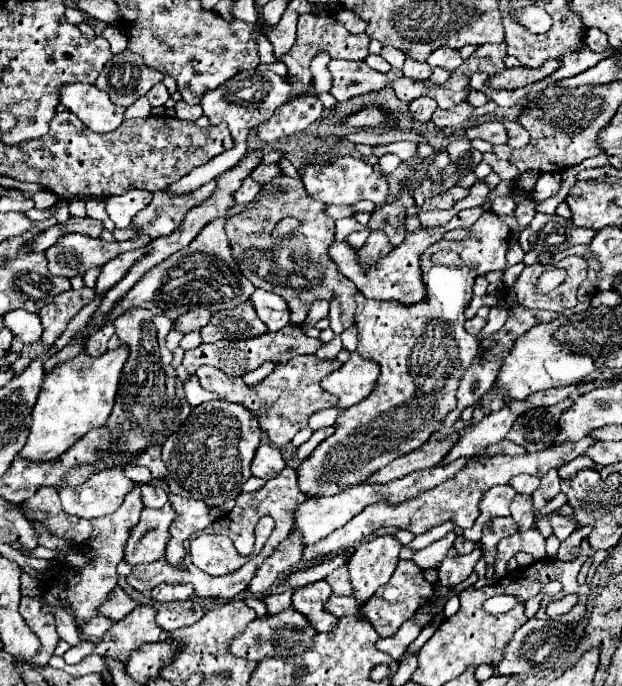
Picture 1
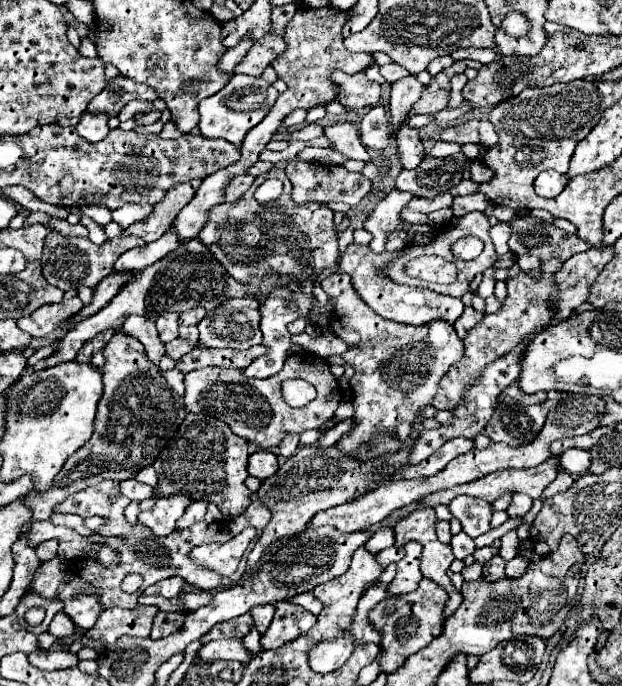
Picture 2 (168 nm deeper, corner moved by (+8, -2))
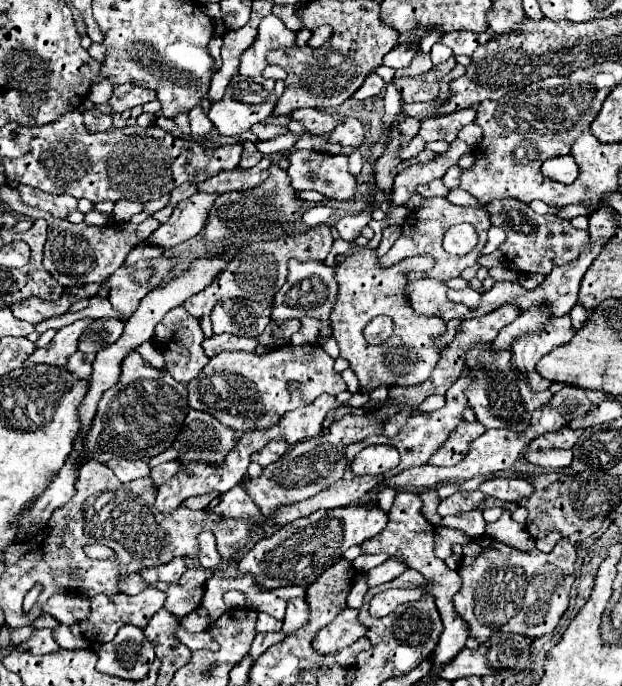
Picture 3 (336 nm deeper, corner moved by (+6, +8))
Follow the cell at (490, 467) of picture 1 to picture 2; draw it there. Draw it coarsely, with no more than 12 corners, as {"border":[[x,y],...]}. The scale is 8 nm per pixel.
{"border":[[557,456],[525,470],[499,470],[435,492],[421,506],[449,504],[459,494],[495,502],[505,492],[537,500],[557,476]]}

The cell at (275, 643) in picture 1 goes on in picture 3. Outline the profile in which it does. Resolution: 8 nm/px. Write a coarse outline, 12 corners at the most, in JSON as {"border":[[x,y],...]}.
{"border":[[183,628],[177,638],[189,650],[217,650],[219,644],[211,634],[191,634]]}

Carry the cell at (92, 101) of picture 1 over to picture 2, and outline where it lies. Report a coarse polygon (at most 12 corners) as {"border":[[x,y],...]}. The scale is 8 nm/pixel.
{"border":[[105,114],[81,116],[75,128],[89,142],[109,134]]}

